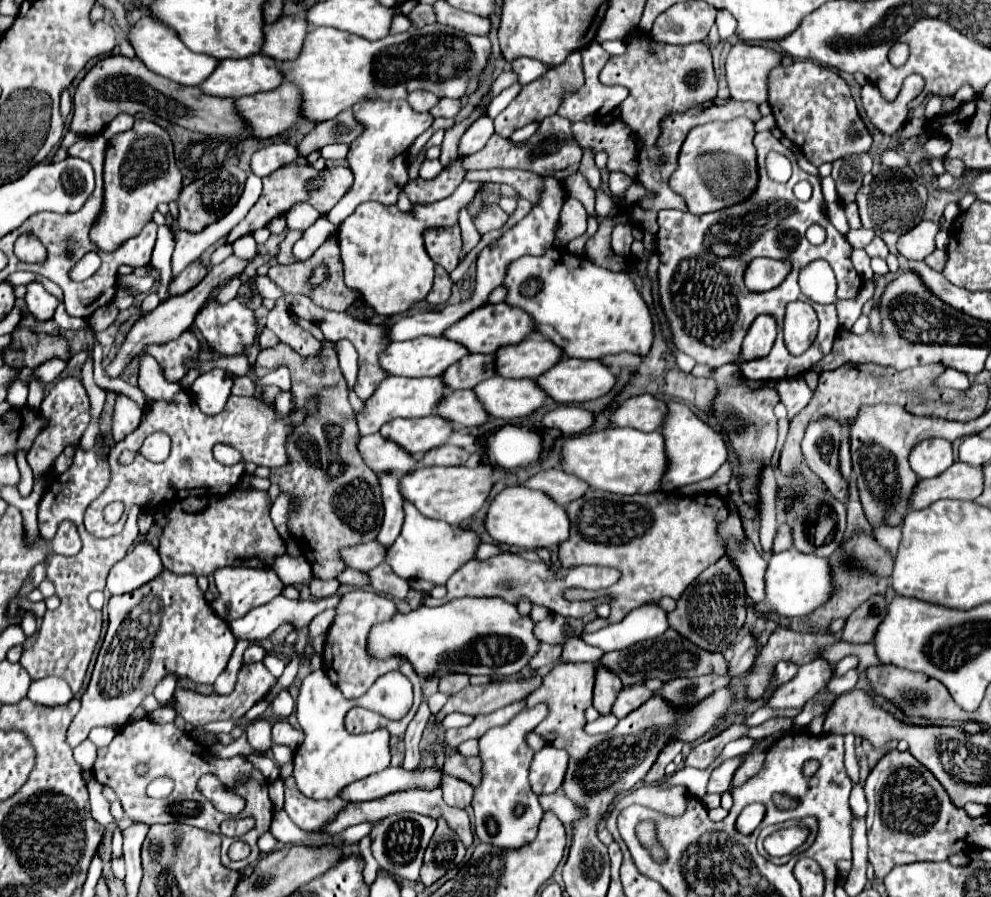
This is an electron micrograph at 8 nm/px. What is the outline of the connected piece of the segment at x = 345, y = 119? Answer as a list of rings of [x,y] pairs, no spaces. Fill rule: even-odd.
[[[344,110],[334,120],[316,124],[316,128],[296,146],[296,150],[302,158],[306,158],[312,152],[324,148],[326,144],[334,144],[334,142],[350,144],[360,132],[362,132],[362,126],[354,120],[352,110]]]

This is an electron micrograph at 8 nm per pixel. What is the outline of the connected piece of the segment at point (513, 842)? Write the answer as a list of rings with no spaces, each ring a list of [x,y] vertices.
[[[546,706],[524,708],[506,726],[496,726],[488,730],[480,742],[482,760],[482,782],[474,788],[472,808],[474,808],[474,830],[480,842],[494,844],[500,848],[522,848],[536,838],[538,824],[544,810],[538,796],[530,790],[528,768],[534,758],[532,748],[526,744],[526,734],[532,732],[546,716]]]

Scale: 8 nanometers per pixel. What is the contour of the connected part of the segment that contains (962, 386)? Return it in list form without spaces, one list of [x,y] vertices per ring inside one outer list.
[[[946,370],[940,378],[938,378],[938,386],[936,388],[956,388],[956,390],[966,390],[970,386],[970,378],[960,374],[958,370]]]

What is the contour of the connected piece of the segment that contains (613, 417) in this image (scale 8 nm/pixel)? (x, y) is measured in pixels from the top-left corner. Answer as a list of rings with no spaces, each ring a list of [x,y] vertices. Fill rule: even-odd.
[[[644,394],[622,402],[610,414],[610,424],[628,426],[642,432],[654,432],[662,426],[664,416],[666,416],[666,404],[662,400],[656,400],[650,394]]]

